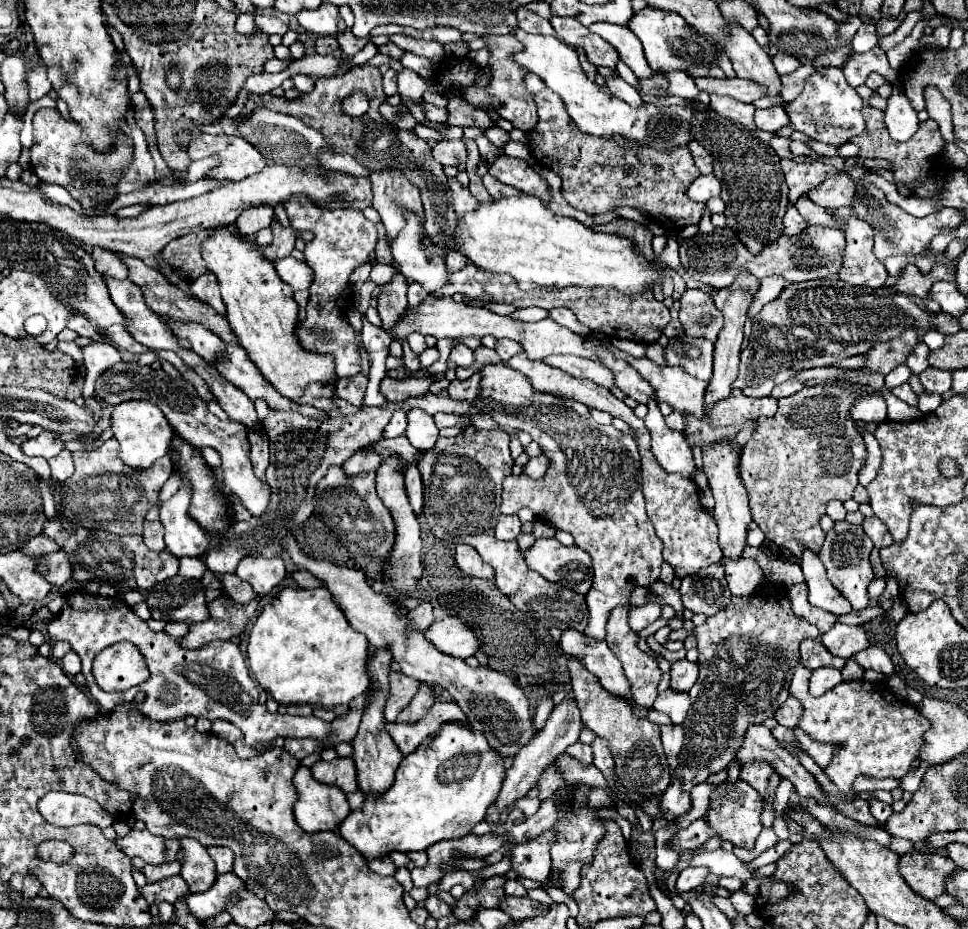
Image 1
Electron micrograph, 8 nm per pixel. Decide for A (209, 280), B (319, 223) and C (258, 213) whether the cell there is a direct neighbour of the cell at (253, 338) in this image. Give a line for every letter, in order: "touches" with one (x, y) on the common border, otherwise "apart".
A: touches (220, 292)
B: touches (316, 350)
C: touches (238, 231)

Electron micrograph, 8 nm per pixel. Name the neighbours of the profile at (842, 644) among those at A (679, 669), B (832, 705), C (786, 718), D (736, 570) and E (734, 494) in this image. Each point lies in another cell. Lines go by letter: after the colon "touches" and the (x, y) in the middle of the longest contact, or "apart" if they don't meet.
A: apart
B: apart
C: apart
D: apart
E: apart

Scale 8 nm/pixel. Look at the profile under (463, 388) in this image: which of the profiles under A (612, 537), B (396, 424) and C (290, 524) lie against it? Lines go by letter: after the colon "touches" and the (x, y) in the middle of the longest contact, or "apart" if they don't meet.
A: touches (479, 387)
B: apart
C: touches (456, 400)

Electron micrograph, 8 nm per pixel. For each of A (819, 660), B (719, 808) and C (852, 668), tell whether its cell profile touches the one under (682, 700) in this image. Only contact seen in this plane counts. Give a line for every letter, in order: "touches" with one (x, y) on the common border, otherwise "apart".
A: apart
B: apart
C: apart

